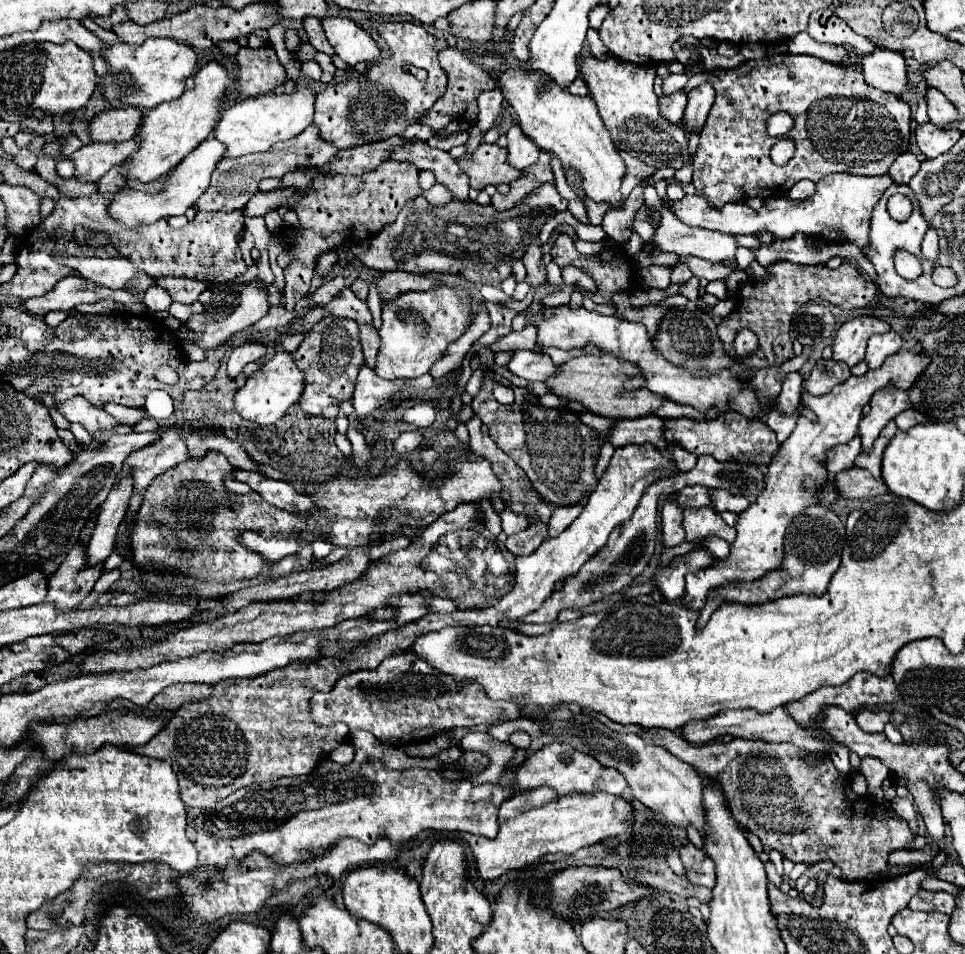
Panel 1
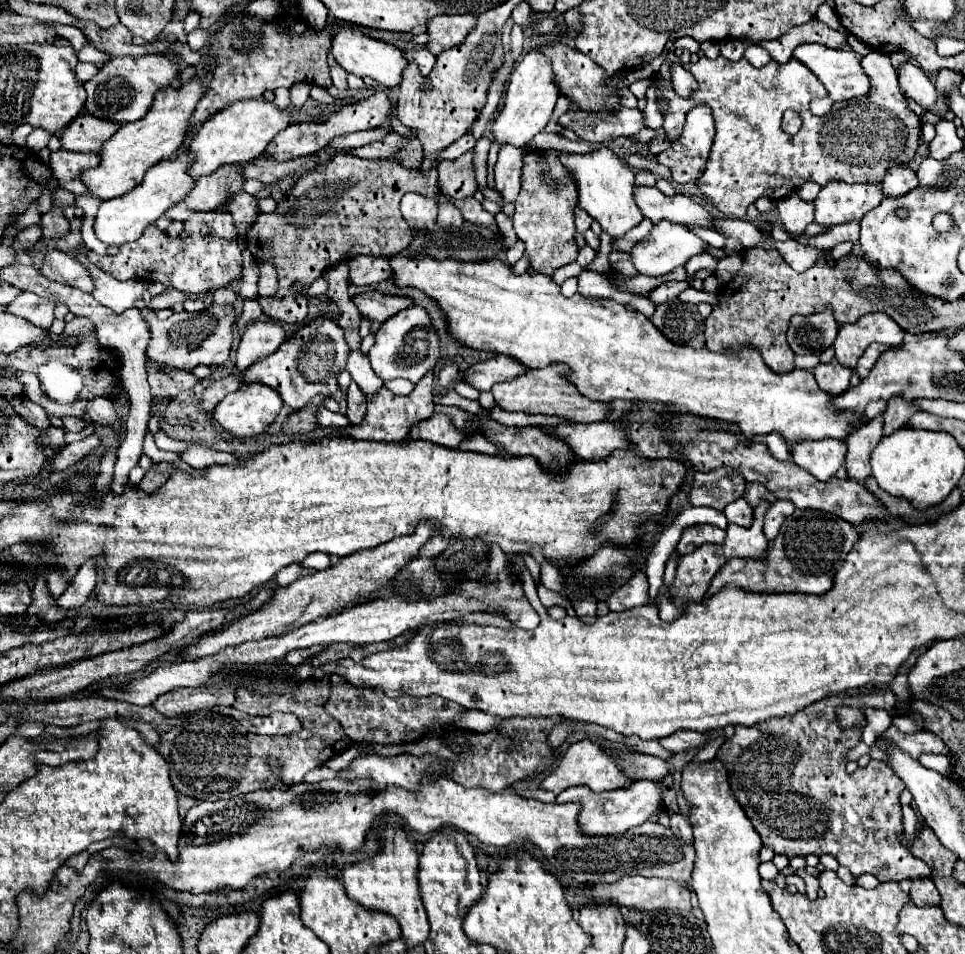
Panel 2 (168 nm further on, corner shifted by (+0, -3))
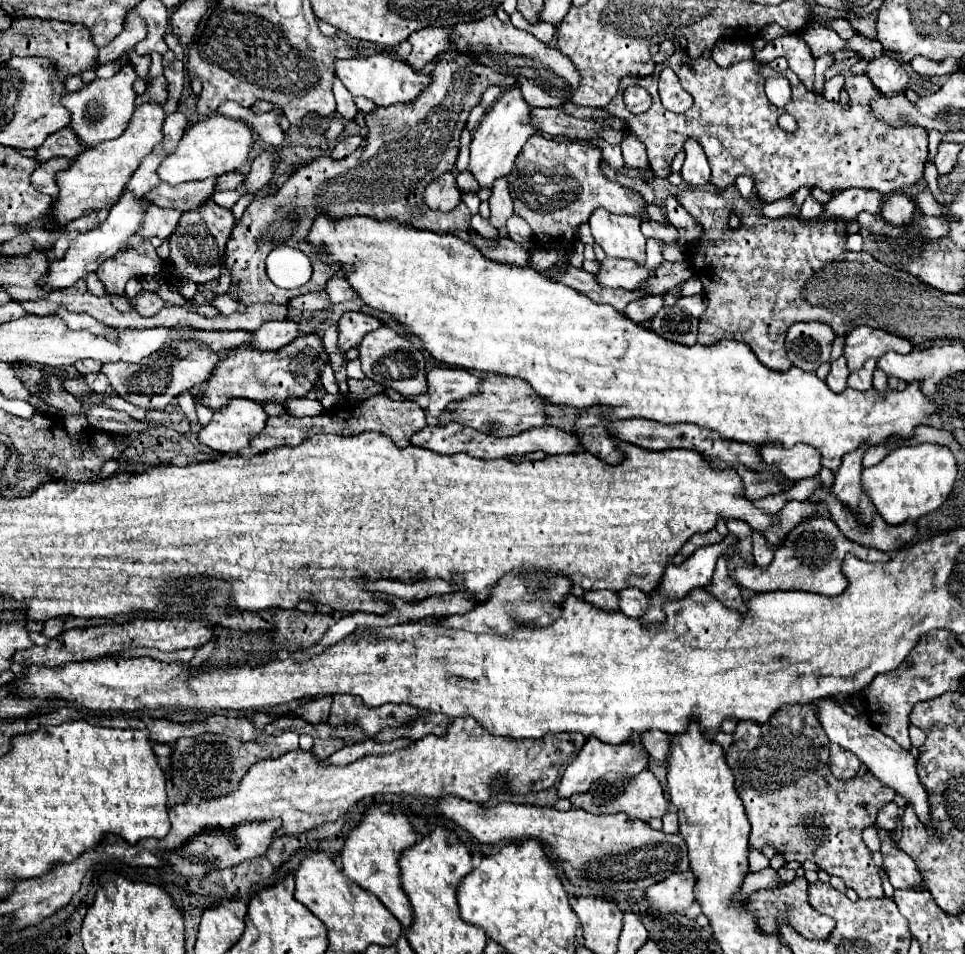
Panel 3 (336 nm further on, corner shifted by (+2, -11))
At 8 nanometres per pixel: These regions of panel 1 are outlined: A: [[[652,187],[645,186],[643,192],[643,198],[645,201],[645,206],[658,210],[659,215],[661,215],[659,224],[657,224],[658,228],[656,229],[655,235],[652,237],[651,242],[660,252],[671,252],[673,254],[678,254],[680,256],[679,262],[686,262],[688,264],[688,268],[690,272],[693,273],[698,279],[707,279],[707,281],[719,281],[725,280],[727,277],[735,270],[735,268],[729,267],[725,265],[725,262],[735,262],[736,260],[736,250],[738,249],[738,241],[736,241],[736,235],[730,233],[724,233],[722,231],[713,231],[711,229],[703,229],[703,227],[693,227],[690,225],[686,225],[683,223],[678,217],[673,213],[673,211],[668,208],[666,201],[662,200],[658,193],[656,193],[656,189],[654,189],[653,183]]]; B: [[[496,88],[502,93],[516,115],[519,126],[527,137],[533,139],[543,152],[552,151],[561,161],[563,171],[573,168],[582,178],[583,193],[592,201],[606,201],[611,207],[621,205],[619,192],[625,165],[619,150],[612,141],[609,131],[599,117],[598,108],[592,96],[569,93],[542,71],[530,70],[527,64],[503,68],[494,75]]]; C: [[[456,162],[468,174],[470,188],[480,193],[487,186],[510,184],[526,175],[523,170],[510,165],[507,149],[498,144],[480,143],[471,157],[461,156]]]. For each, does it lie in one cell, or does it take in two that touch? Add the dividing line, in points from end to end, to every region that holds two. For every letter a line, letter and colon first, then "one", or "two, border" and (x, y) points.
A: two, border (680, 258), (692, 255), (724, 264)
B: one
C: one

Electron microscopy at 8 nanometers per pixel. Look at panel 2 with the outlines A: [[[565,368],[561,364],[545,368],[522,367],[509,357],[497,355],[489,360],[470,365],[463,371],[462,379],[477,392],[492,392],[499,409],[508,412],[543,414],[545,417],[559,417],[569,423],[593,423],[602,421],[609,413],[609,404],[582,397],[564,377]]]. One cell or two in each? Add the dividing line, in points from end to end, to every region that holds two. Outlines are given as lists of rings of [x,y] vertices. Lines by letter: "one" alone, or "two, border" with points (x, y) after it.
A: two, border (526, 369), (511, 378), (499, 381), (490, 389), (491, 391)

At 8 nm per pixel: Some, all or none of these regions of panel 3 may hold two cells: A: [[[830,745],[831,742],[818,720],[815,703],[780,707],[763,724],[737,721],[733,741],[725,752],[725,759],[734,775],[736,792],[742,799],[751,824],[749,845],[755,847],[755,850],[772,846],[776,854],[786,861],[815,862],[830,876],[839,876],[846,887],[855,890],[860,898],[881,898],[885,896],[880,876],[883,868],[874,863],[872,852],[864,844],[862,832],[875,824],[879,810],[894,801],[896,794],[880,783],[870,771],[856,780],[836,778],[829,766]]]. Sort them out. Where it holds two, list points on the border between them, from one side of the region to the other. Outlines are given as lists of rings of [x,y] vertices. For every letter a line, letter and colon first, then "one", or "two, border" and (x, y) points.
A: one

